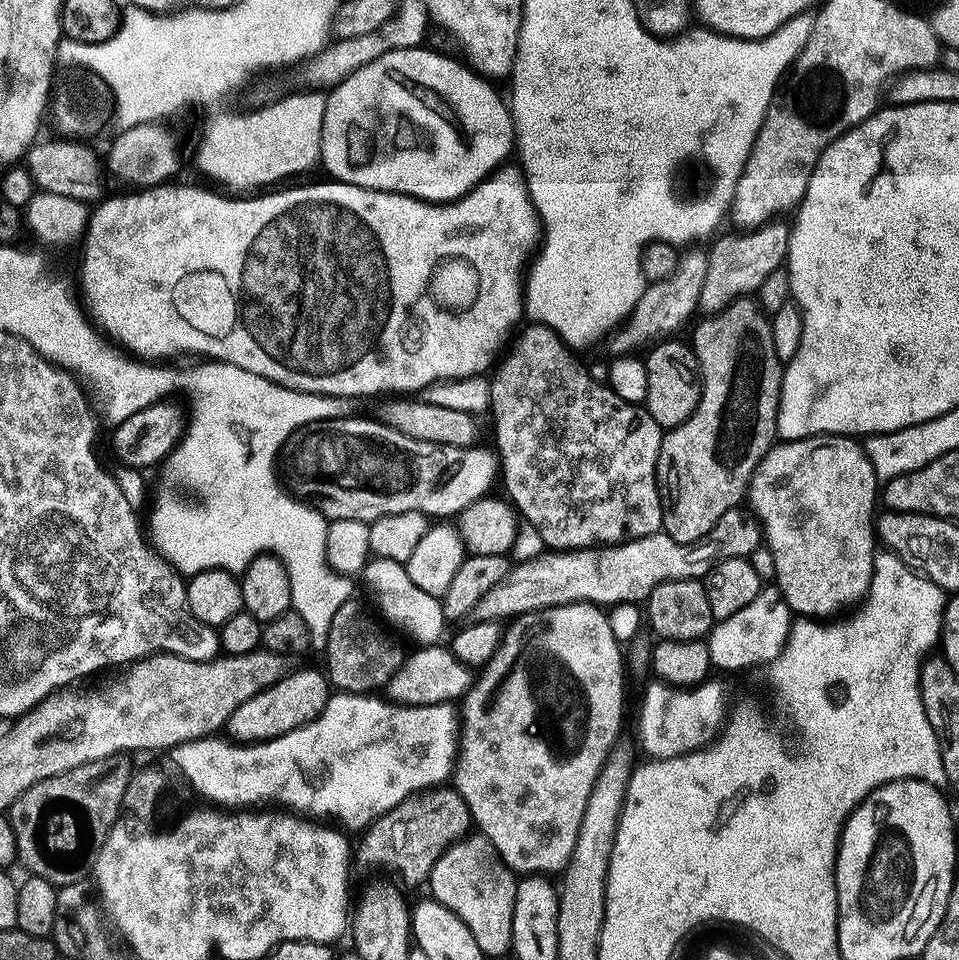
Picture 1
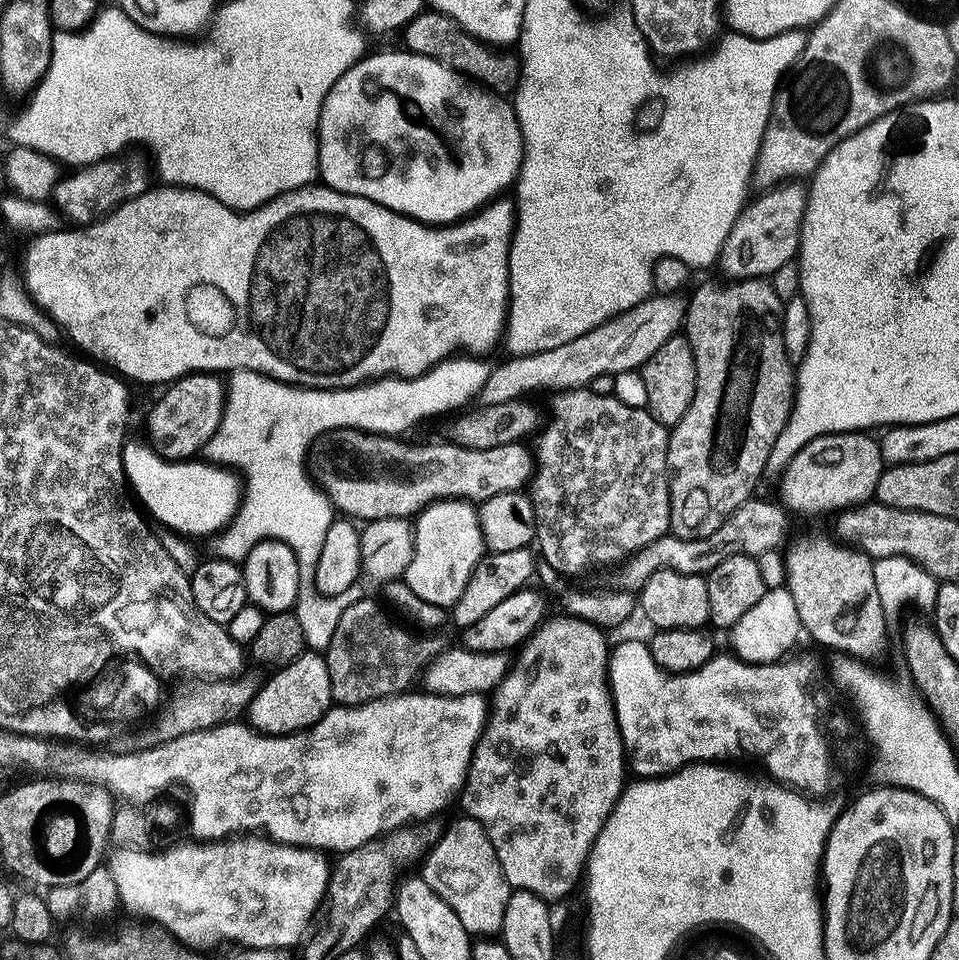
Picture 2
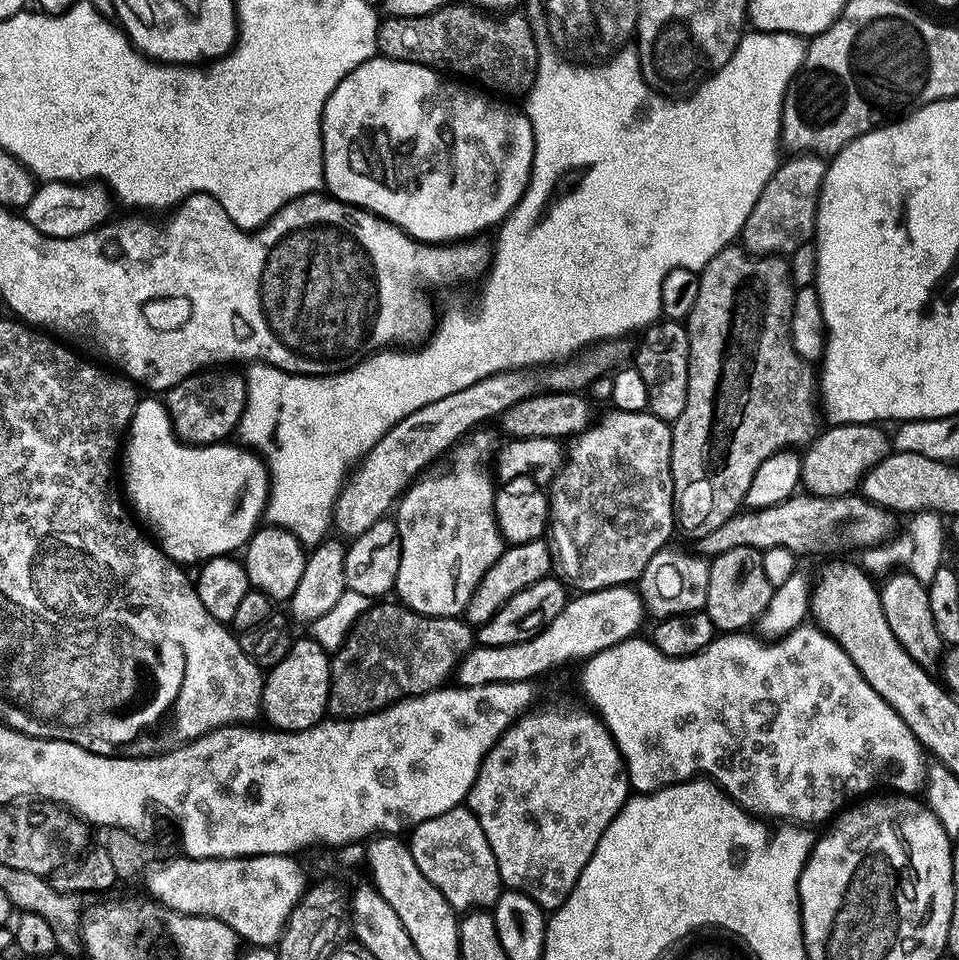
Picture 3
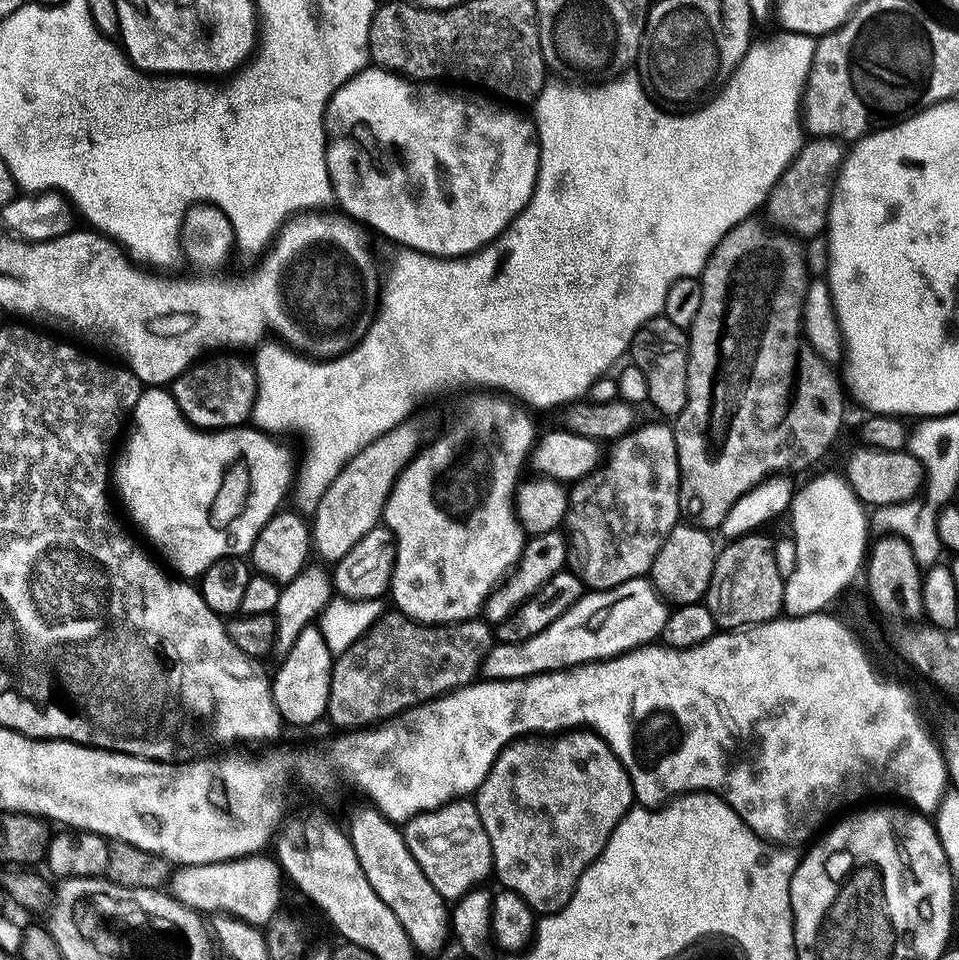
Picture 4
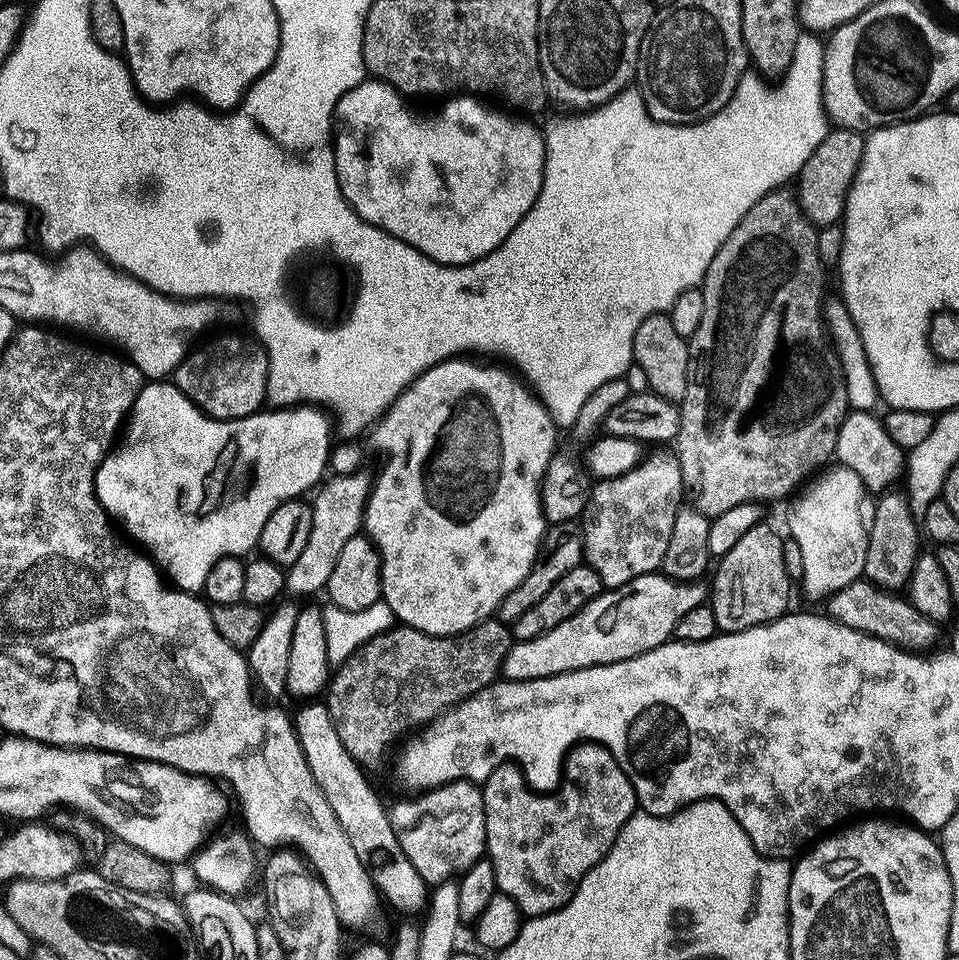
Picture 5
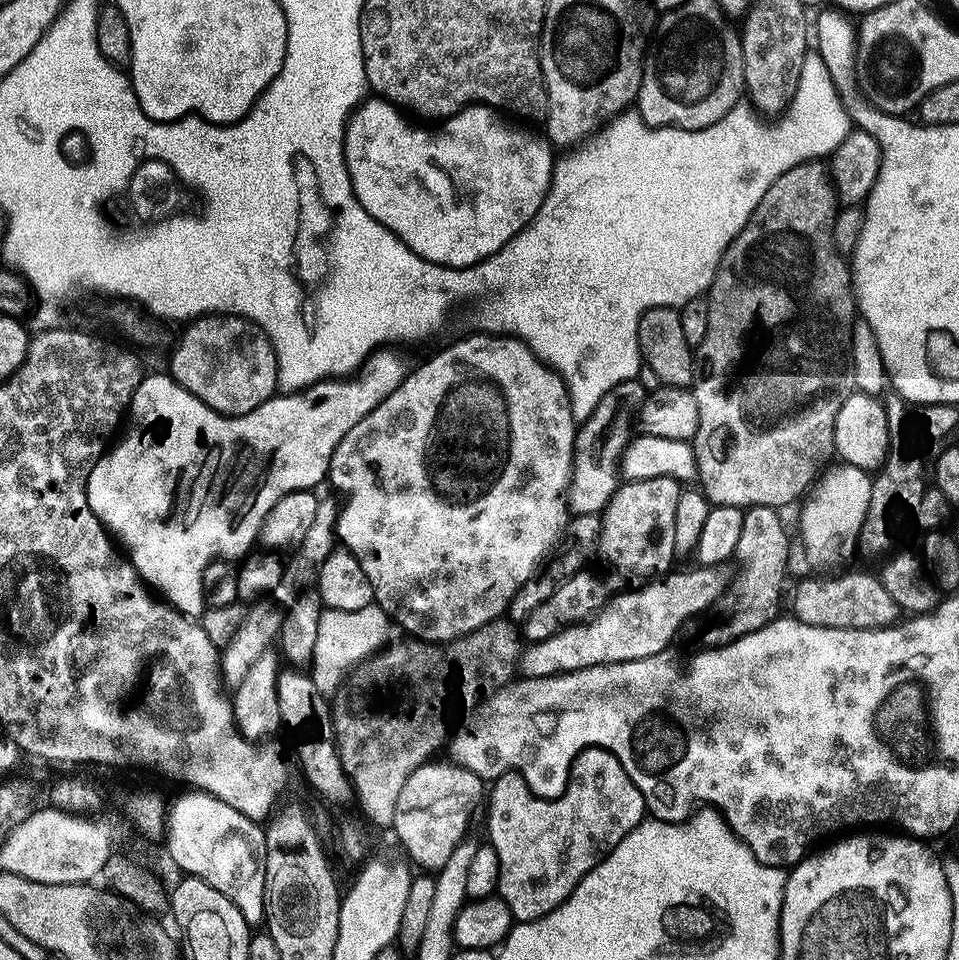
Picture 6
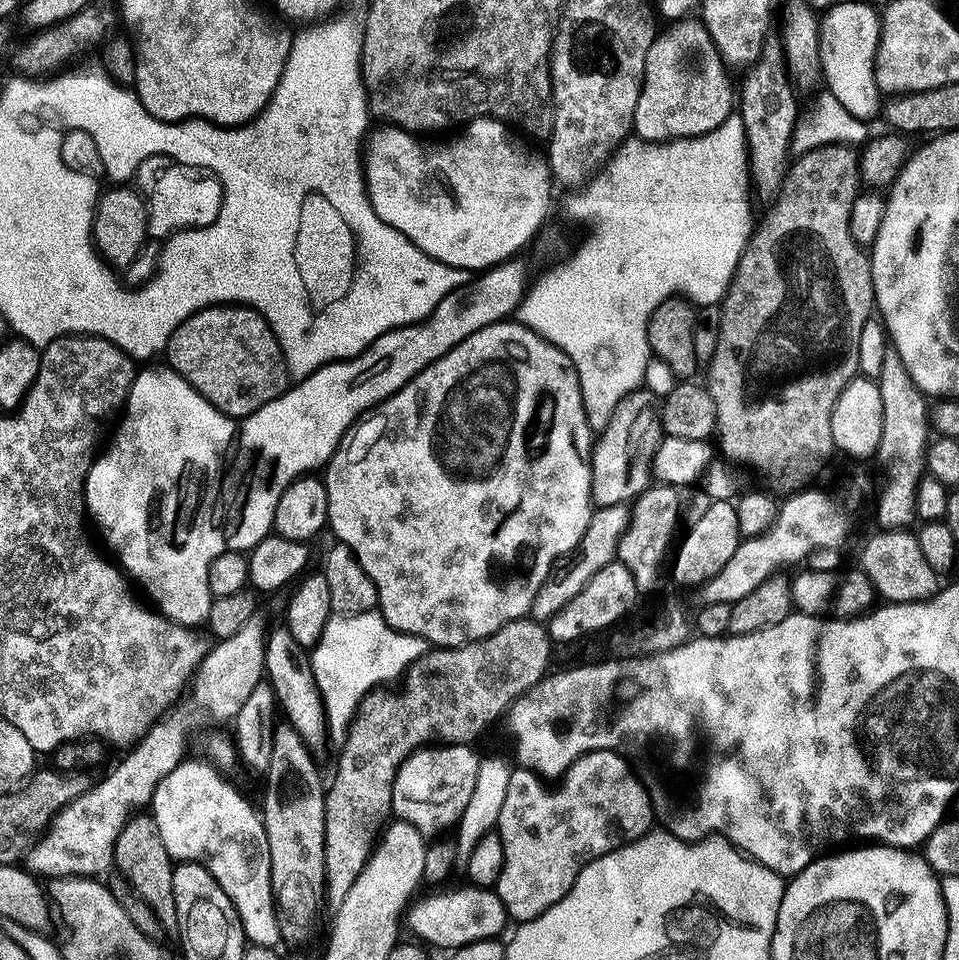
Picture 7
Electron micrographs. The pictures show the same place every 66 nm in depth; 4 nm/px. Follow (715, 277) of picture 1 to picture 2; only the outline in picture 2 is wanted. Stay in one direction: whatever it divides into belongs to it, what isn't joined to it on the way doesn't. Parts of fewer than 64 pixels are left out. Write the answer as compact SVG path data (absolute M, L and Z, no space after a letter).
M800 182L779 185L745 207L720 252L718 266L722 268L725 279L767 279L797 259L808 209L809 189L802 185Z

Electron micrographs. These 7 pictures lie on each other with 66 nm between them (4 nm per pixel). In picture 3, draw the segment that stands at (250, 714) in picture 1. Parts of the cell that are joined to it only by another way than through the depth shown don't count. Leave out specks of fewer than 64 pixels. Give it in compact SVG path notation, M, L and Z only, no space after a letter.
M297 639L286 662L267 673L264 682L262 716L278 732L305 732L321 723L328 712L332 689L332 662L316 640Z

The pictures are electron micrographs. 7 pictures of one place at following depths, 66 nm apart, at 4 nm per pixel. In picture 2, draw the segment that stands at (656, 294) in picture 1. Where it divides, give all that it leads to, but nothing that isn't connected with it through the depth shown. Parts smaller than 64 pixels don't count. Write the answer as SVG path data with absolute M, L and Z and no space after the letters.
M657 295L608 320L602 326L574 338L566 346L558 346L549 352L536 352L533 356L514 356L505 359L505 364L495 365L486 386L480 392L479 403L483 406L499 406L535 397L535 392L559 394L588 388L603 376L615 378L627 372L640 372L650 358L675 336L681 335L688 304L680 301L679 295Z

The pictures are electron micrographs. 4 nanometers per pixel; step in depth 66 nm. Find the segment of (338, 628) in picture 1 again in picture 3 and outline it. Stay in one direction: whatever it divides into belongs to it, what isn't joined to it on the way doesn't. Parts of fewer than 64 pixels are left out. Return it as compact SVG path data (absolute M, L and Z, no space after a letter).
M376 602L365 611L348 636L343 637L340 649L332 662L332 689L328 699L328 712L337 720L361 720L383 708L391 708L402 700L437 692L455 677L460 663L477 647L478 636L464 618L434 618L411 612L399 602Z

